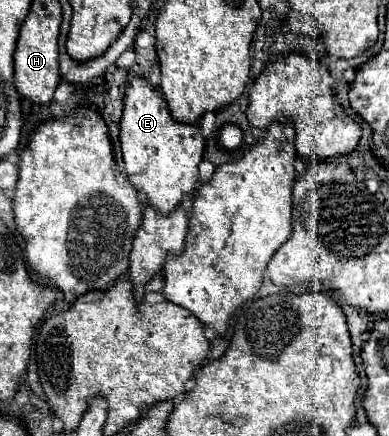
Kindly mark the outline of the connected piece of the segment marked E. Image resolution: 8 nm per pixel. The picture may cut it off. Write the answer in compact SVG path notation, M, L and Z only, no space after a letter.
M130 76L130 84L126 88L120 142L128 180L140 194L146 196L146 204L160 214L172 214L180 200L196 190L198 164L204 154L204 138L200 128L174 122L160 90L140 76Z

